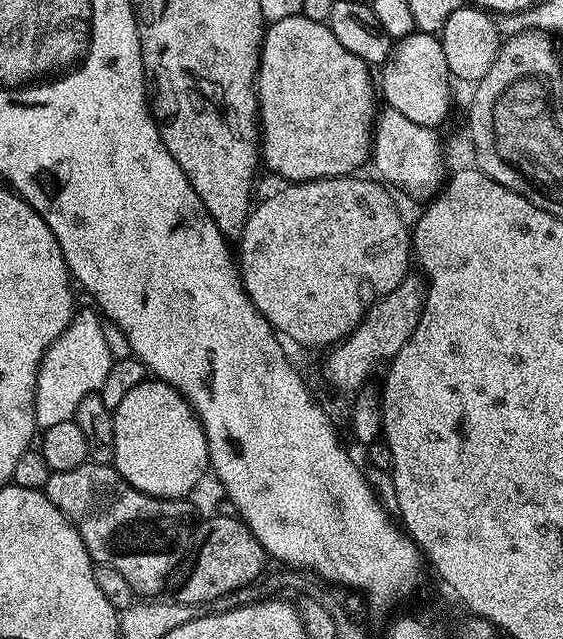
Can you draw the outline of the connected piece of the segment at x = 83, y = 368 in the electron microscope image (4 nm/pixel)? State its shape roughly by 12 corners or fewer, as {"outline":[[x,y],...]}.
{"outline":[[78,308],[43,355],[38,430],[72,421],[115,354]]}

